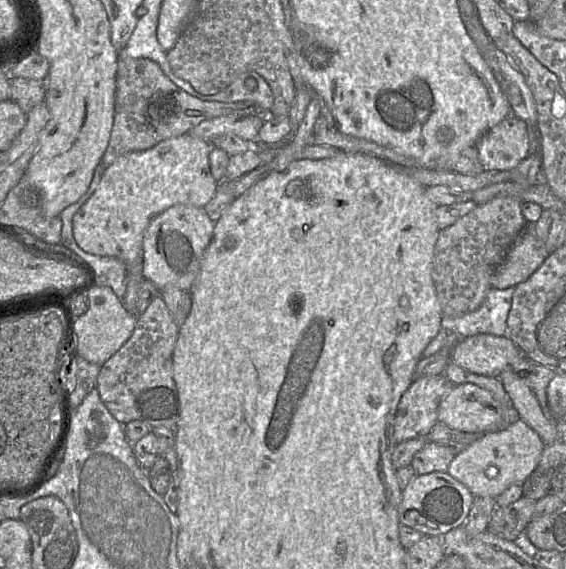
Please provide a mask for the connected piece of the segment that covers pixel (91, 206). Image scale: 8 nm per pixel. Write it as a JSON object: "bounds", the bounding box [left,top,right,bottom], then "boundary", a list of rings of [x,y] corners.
{"bounds":[73,133,219,316],"boundary":[[[186,133],[164,140],[154,147],[120,156],[103,173],[92,196],[75,213],[73,237],[79,247],[92,255],[115,257],[126,267],[124,307],[137,316],[138,292],[143,275],[143,239],[150,221],[177,205],[204,208],[219,184],[209,165],[211,142]]]}

